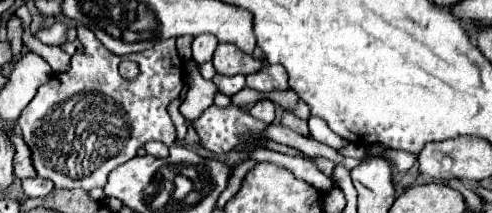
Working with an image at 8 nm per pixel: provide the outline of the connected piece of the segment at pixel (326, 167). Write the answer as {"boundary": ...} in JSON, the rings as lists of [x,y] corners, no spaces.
{"boundary":[[[311,157],[311,161],[315,164],[315,166],[321,172],[327,175],[336,186],[336,183],[333,179],[333,169],[334,169],[335,164],[332,161],[322,158],[322,157]]]}

